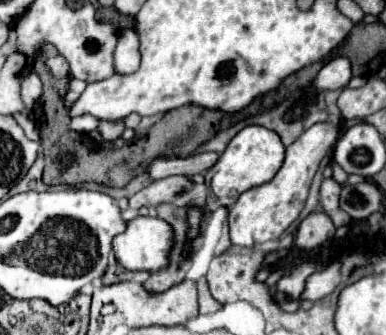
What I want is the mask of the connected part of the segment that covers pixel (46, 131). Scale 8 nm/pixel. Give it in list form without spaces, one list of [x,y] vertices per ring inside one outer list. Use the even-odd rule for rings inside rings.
[[[38,56],[32,70],[40,76],[42,84],[44,84],[44,94],[40,96],[40,100],[34,106],[34,118],[36,124],[40,126],[40,142],[44,148],[44,156],[46,156],[46,170],[44,170],[44,182],[46,184],[82,184],[82,182],[98,182],[98,184],[106,184],[106,186],[116,186],[122,188],[126,186],[134,176],[138,176],[138,170],[144,170],[152,164],[152,160],[156,160],[158,156],[166,156],[166,158],[184,158],[190,156],[200,144],[204,144],[206,140],[210,140],[216,130],[218,130],[218,122],[220,118],[210,116],[204,108],[198,106],[182,106],[176,110],[170,110],[164,114],[164,118],[154,124],[144,136],[136,136],[130,144],[122,144],[122,148],[114,148],[114,150],[106,150],[100,146],[90,146],[88,136],[78,134],[74,130],[68,130],[68,110],[62,104],[62,98],[58,94],[58,90],[54,88],[54,76],[50,72],[50,68],[46,66],[46,56]],[[168,146],[182,146],[184,152],[164,152]]]

